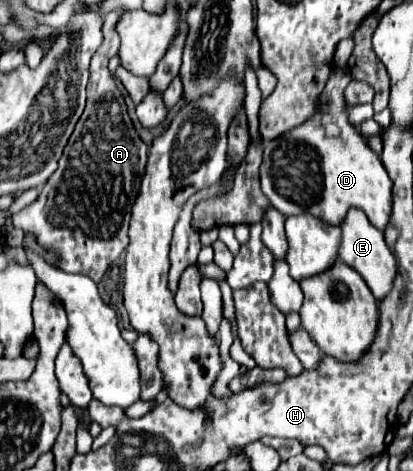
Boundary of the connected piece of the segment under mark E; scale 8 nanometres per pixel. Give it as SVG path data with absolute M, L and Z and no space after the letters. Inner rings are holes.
M354 207L346 213L344 221L340 223L340 229L342 229L342 241L338 247L338 257L362 275L362 279L366 281L366 285L370 287L376 299L382 299L392 289L392 279L396 275L396 257L386 247L382 231L374 229L368 217L360 209L354 209Z

